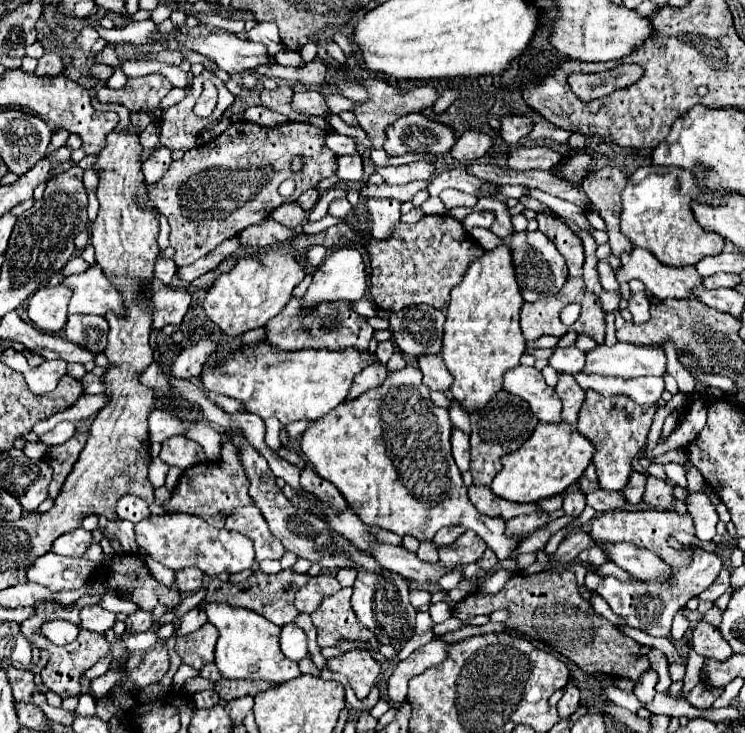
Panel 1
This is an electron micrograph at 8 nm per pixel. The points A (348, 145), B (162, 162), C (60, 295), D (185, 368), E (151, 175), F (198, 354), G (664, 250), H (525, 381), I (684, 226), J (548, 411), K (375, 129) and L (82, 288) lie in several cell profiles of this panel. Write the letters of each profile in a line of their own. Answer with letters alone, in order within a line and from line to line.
A
B E
C
D F
G I
H J
K
L

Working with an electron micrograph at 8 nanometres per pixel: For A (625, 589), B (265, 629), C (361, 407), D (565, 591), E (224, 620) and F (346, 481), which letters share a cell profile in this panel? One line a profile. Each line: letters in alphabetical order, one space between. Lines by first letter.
A
B E
C F
D

